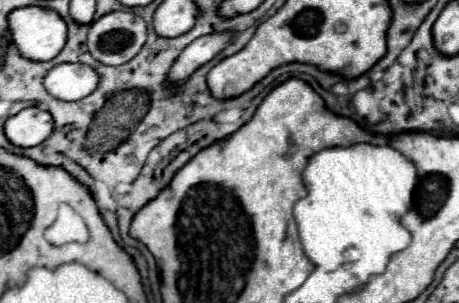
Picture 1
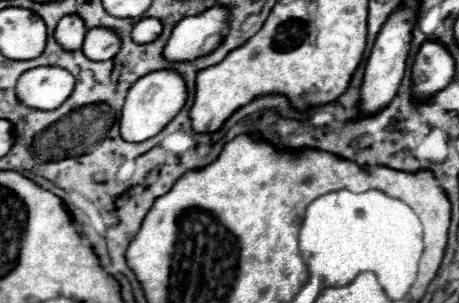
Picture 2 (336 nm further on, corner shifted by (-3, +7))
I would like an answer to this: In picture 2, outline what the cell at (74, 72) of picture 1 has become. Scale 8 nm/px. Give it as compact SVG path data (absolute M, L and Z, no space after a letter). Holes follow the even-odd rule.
M40 66L24 72L16 82L20 104L36 110L58 108L74 90L74 76L58 66Z

